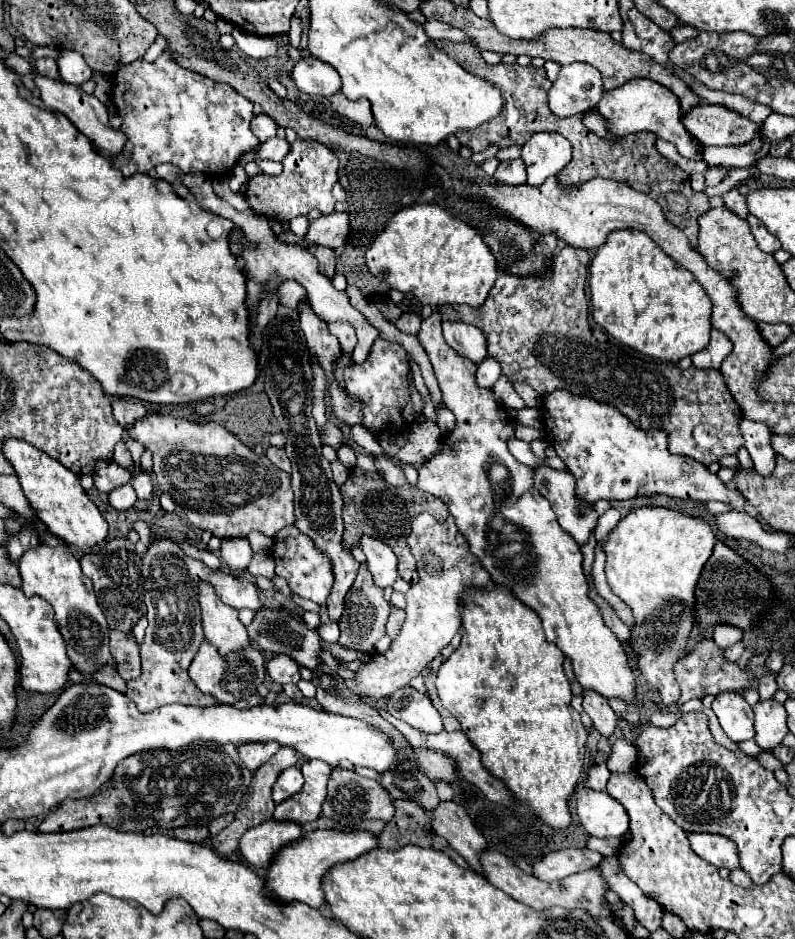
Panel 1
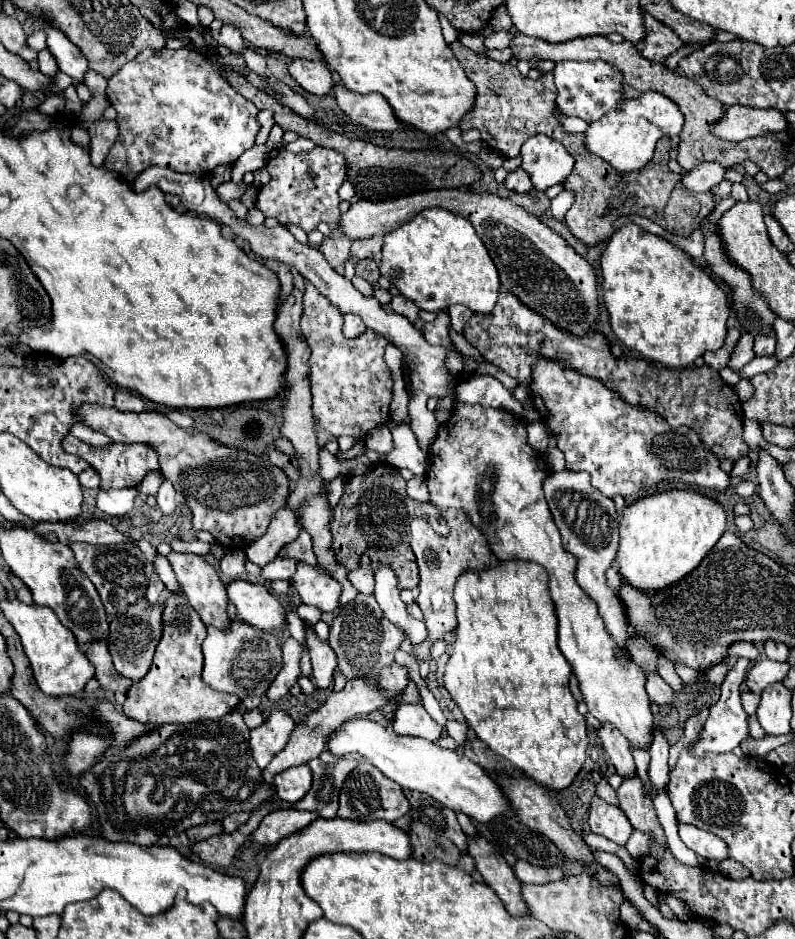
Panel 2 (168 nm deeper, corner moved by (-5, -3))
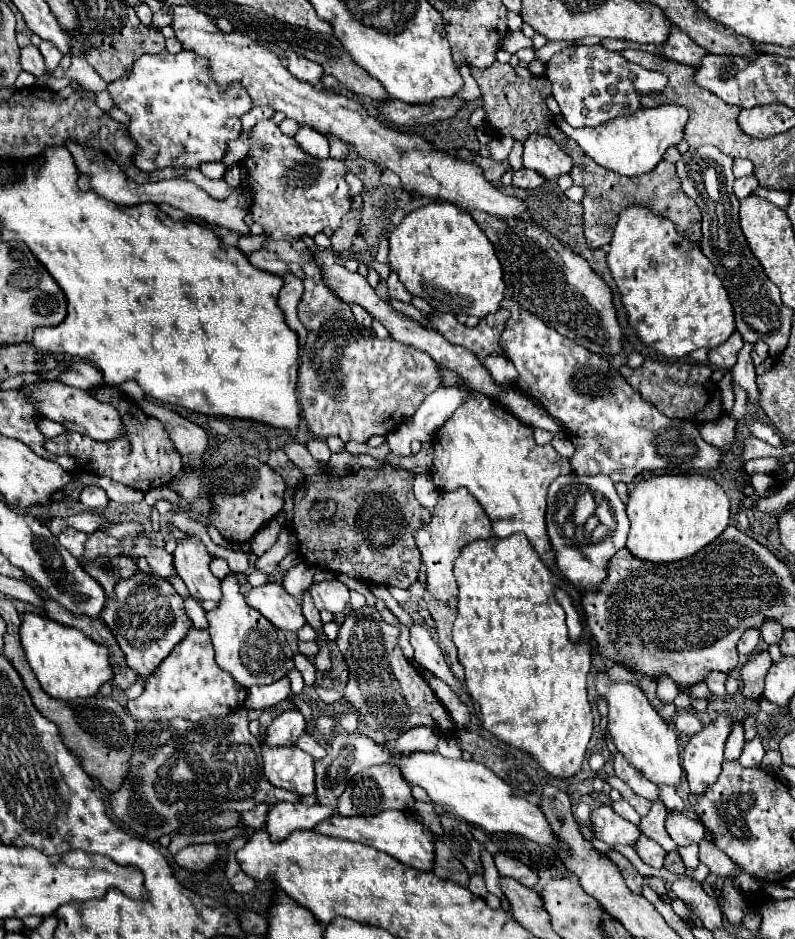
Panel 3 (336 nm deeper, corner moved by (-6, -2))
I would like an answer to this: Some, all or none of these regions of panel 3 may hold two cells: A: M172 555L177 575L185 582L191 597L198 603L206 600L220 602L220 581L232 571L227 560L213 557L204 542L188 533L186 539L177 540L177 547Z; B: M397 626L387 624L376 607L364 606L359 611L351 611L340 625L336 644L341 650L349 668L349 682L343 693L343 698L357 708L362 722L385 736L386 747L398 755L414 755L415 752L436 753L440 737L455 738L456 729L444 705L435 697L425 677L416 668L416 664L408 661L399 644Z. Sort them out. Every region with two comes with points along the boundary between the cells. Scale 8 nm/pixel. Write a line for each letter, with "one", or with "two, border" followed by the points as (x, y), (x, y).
A: two, border (213, 557), (209, 563), (209, 570), (219, 581)
B: two, border (440, 736), (430, 727), (411, 727), (394, 742), (392, 749)

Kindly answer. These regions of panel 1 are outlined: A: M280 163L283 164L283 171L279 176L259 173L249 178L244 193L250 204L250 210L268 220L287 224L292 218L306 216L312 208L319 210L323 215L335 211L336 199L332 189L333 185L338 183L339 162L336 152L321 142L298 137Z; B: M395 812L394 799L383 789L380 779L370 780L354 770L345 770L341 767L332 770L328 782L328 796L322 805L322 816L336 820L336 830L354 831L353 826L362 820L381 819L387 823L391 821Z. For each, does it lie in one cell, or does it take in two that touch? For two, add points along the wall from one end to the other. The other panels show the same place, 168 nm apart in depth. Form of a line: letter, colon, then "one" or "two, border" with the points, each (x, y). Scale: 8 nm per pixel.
A: one
B: one

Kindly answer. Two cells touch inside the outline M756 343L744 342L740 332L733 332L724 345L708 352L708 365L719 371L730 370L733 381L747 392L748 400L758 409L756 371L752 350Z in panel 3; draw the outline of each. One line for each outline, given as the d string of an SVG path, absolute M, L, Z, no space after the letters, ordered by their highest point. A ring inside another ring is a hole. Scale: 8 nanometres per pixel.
M733 332L724 345L713 348L708 352L708 365L718 368L719 371L730 370L737 363L739 350L743 347L743 338L740 332Z
M744 342L739 350L738 360L733 366L731 375L733 381L747 392L748 400L758 409L758 389L756 384L756 371L752 362L752 350L756 343Z

